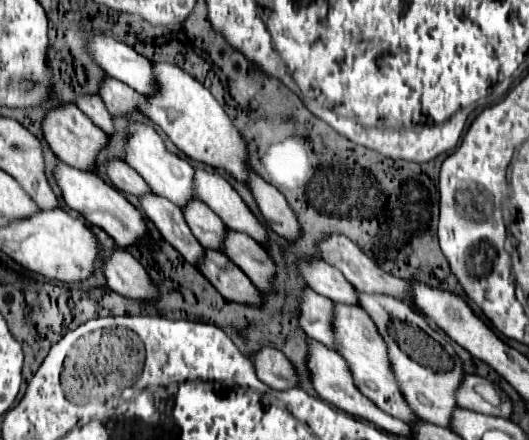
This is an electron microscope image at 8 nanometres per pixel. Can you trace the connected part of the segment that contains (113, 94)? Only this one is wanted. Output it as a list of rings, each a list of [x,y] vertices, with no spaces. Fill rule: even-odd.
[[[105,77],[101,81],[99,97],[111,115],[127,115],[131,111],[137,111],[139,103],[143,101],[141,93],[133,91],[129,85],[125,85],[113,77]]]

